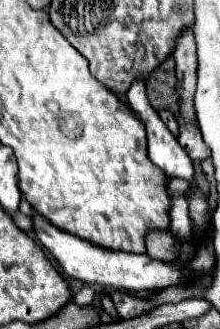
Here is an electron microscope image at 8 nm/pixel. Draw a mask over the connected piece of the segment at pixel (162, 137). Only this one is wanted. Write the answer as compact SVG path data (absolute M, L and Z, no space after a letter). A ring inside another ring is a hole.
M142 79L134 81L126 95L128 95L128 103L130 103L132 111L138 113L138 117L146 125L150 161L154 165L158 165L170 179L180 177L180 179L192 181L192 175L194 175L192 159L180 147L178 139L168 131L168 127L158 117L158 113L152 109L152 105L150 105L150 101L146 97L144 81Z

